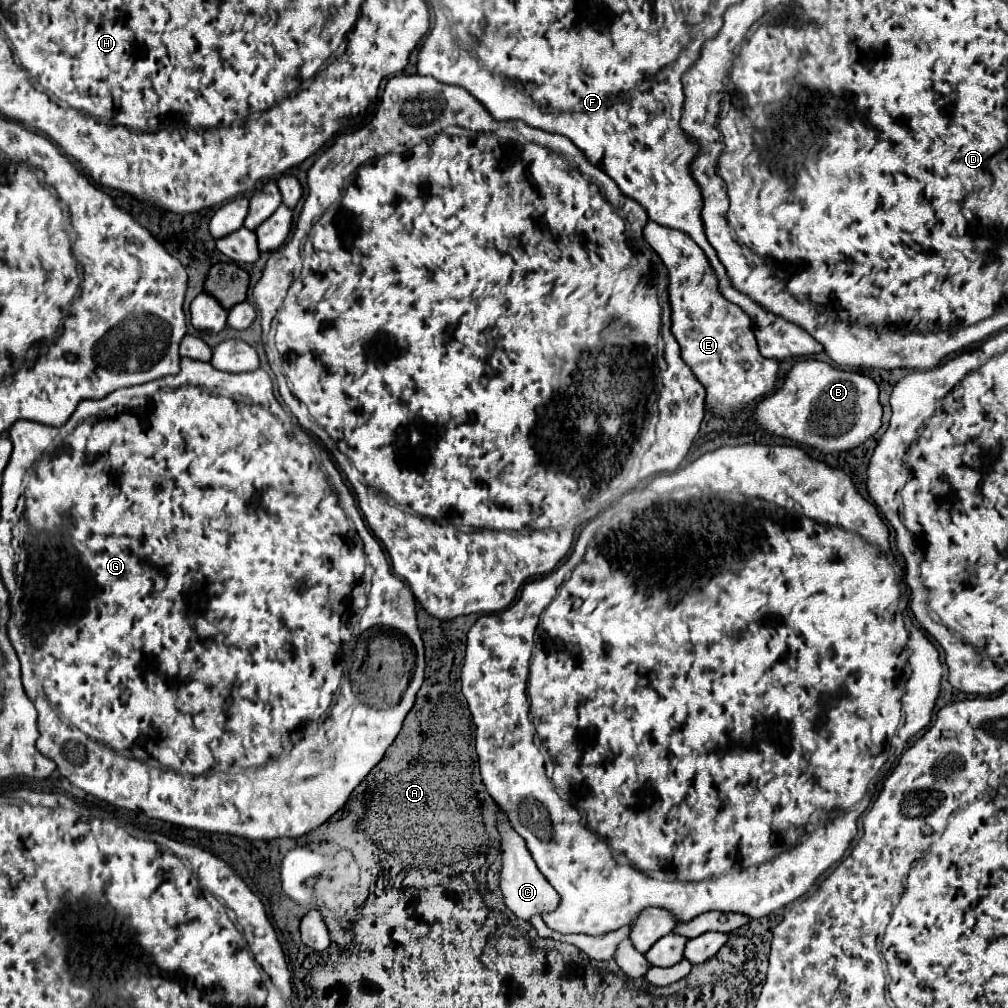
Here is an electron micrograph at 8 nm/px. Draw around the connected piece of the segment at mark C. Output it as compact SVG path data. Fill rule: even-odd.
M497 809L497 829L501 835L501 869L499 869L499 889L503 893L503 901L505 905L521 919L529 921L531 913L541 915L545 911L555 909L555 905L559 903L559 895L555 893L555 889L549 885L549 881L539 873L531 853L527 851L527 845L523 841L523 837L519 837L511 823L507 821L503 809Z

